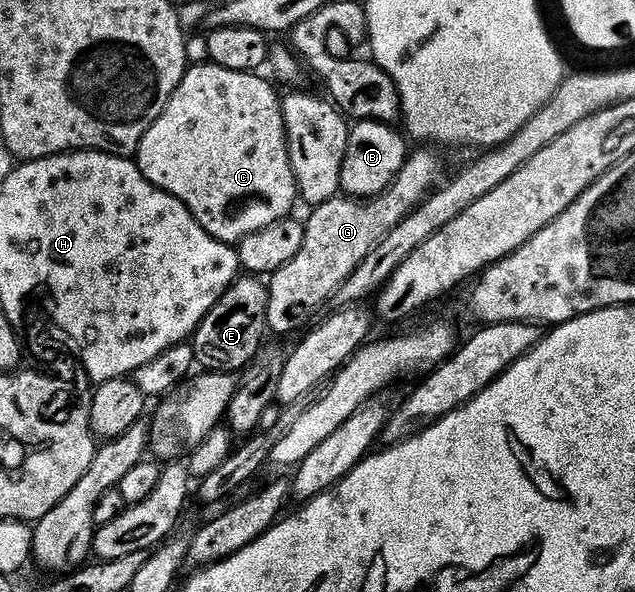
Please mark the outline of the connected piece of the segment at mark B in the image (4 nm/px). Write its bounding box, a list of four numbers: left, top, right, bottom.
[340,120,406,198]

